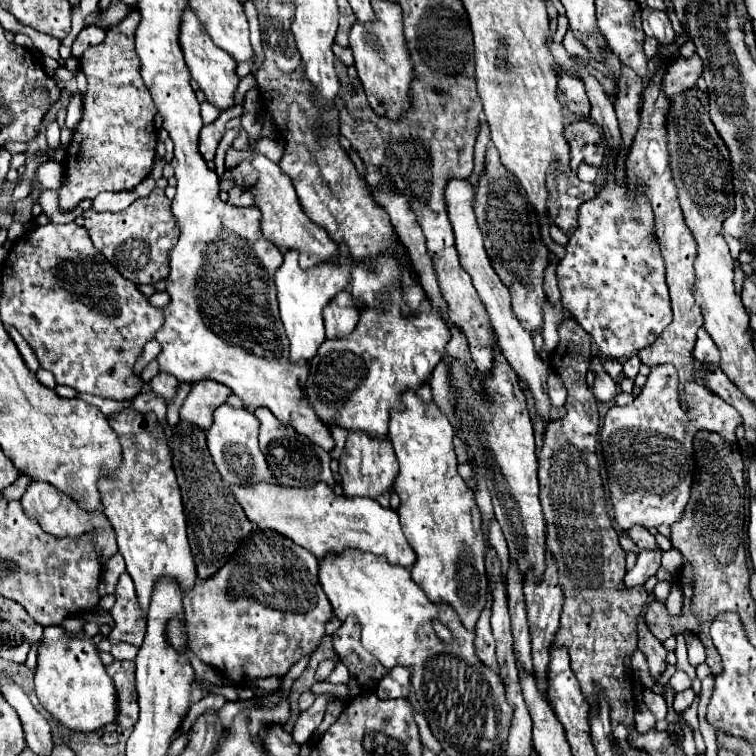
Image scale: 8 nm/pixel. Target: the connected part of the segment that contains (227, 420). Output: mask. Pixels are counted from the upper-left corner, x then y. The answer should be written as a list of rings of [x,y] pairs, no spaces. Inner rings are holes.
[[[229,405],[217,407],[213,417],[215,417],[213,425],[207,431],[207,445],[209,445],[209,453],[215,461],[221,477],[229,485],[233,485],[233,483],[259,483],[259,481],[275,483],[275,479],[271,479],[271,471],[267,471],[265,455],[259,451],[259,443],[257,443],[259,419],[253,413],[249,413],[247,409],[233,409]]]

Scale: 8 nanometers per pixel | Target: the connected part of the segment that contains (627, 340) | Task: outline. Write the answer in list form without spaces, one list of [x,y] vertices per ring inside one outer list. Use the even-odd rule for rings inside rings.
[[[613,173],[607,175],[605,179],[605,185],[603,189],[599,191],[599,195],[595,197],[595,201],[589,201],[589,203],[583,203],[579,207],[579,227],[577,231],[569,237],[569,243],[567,243],[567,255],[559,261],[557,265],[557,281],[559,281],[559,289],[561,289],[561,301],[563,301],[563,307],[575,317],[575,321],[595,339],[597,343],[597,349],[601,353],[601,357],[605,359],[617,359],[617,357],[629,357],[645,347],[649,347],[661,333],[663,329],[671,323],[671,303],[669,303],[669,291],[667,291],[667,283],[665,283],[665,265],[663,265],[663,259],[659,255],[659,247],[655,243],[655,237],[653,237],[653,211],[651,211],[651,205],[647,203],[647,199],[643,199],[643,191],[637,191],[637,193],[631,193],[627,185],[617,185]]]

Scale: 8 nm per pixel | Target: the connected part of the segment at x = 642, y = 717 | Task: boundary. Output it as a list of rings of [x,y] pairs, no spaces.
[[[643,702],[640,704],[637,711],[642,711],[635,713],[634,719],[637,731],[645,733],[655,726],[656,718],[652,712],[649,712],[650,710]]]

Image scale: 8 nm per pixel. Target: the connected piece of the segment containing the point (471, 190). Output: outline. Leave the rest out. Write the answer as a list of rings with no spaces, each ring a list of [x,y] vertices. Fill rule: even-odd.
[[[451,179],[445,187],[445,201],[447,201],[447,213],[449,213],[449,221],[453,225],[453,233],[455,233],[455,247],[461,259],[461,267],[471,275],[473,285],[481,297],[481,301],[485,303],[485,309],[489,311],[493,329],[499,337],[501,343],[501,351],[505,355],[505,359],[509,361],[509,365],[515,369],[515,373],[527,381],[527,385],[531,387],[531,393],[535,395],[535,407],[539,407],[539,415],[547,415],[549,419],[549,411],[551,411],[551,403],[547,399],[547,375],[551,373],[549,365],[543,363],[537,357],[537,351],[533,347],[533,339],[531,333],[523,329],[523,325],[519,323],[519,319],[515,317],[515,313],[511,311],[511,303],[509,303],[509,295],[507,295],[507,287],[503,287],[501,279],[495,275],[485,247],[483,247],[483,237],[481,231],[477,227],[475,221],[475,213],[473,213],[473,203],[475,203],[475,187],[467,181],[467,179]]]

